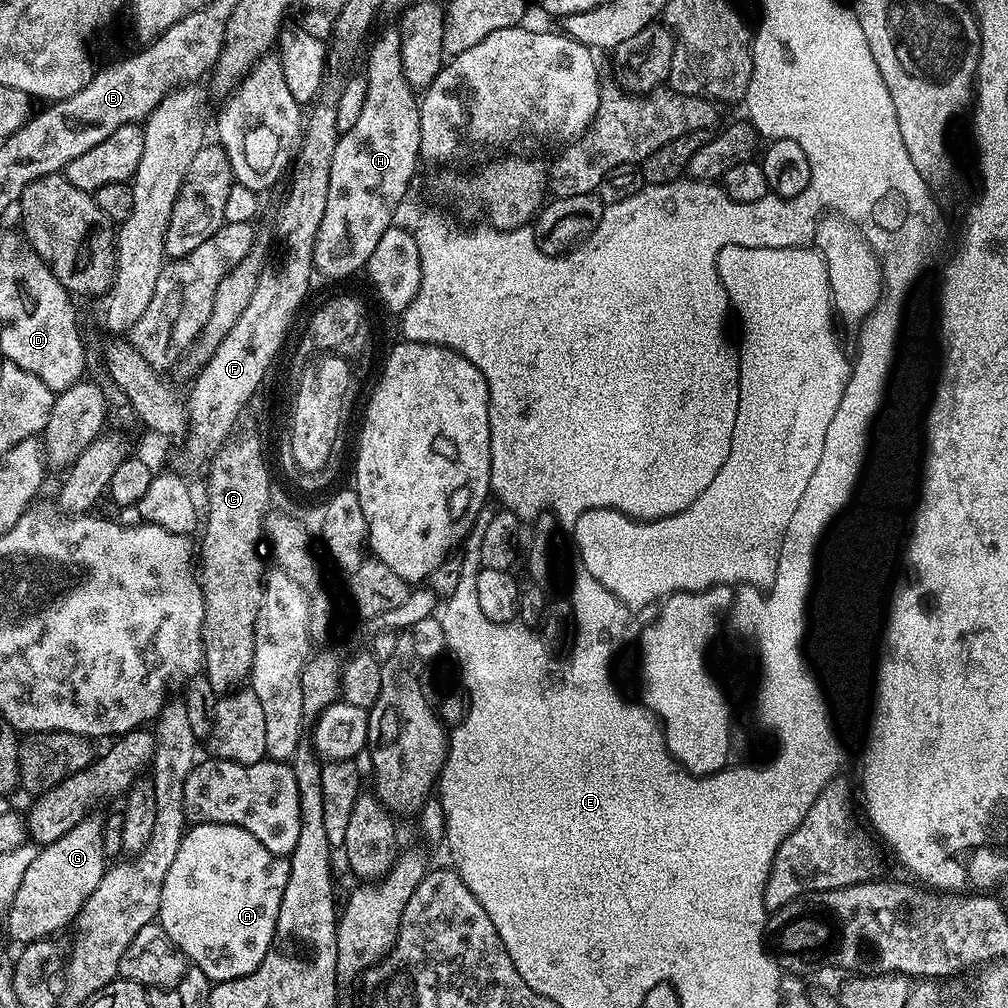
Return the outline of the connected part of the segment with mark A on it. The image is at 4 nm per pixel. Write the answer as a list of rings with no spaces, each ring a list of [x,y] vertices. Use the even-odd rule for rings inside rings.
[[[192,824],[180,839],[178,854],[174,854],[174,863],[170,870],[166,870],[166,882],[162,882],[162,898],[160,899],[160,914],[158,917],[159,931],[172,939],[176,947],[184,953],[185,957],[197,968],[202,970],[212,982],[233,980],[242,978],[246,974],[255,972],[256,967],[262,962],[262,958],[273,947],[276,935],[276,919],[278,918],[278,906],[282,906],[282,894],[286,890],[288,881],[288,860],[282,856],[275,856],[254,834],[242,830],[233,824]]]

